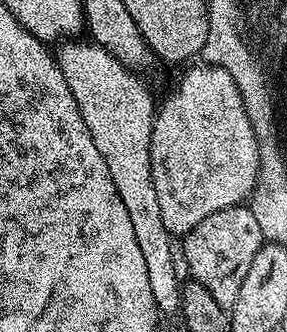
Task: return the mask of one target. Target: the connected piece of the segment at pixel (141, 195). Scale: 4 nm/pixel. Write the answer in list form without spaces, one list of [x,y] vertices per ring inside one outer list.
[[[66,39],[57,46],[56,60],[64,79],[68,79],[68,87],[72,87],[72,95],[76,99],[76,107],[80,107],[80,115],[84,119],[84,127],[88,127],[88,135],[92,135],[92,143],[104,155],[104,163],[108,163],[108,175],[112,175],[112,183],[116,183],[116,191],[120,191],[120,199],[128,211],[128,219],[132,219],[132,231],[136,234],[136,244],[144,254],[144,264],[148,267],[148,284],[152,287],[152,299],[156,299],[159,314],[177,314],[182,307],[183,282],[178,281],[180,265],[176,260],[176,245],[168,227],[164,227],[164,218],[160,215],[160,202],[156,195],[156,183],[152,183],[152,159],[150,158],[150,140],[156,112],[156,97],[150,85],[141,77],[141,72],[125,65],[116,59],[104,47],[94,44],[93,40]]]

